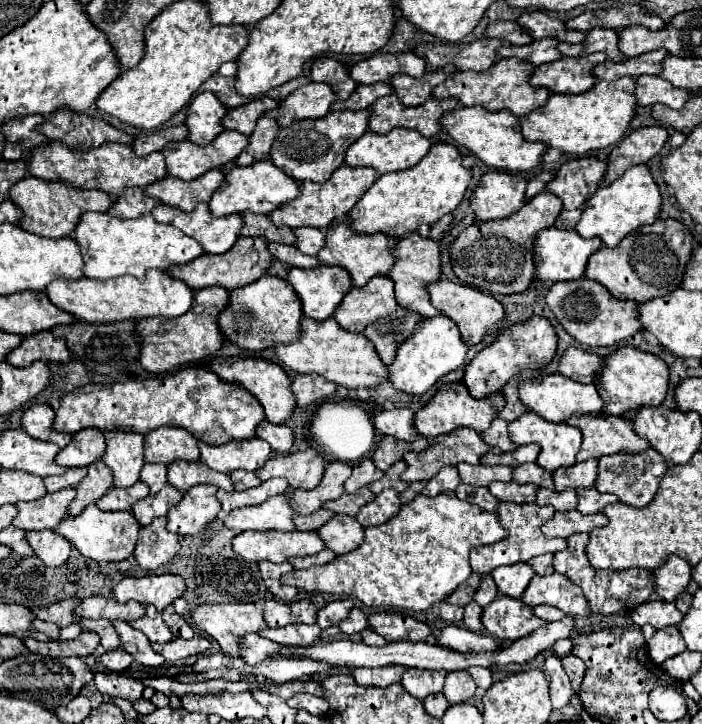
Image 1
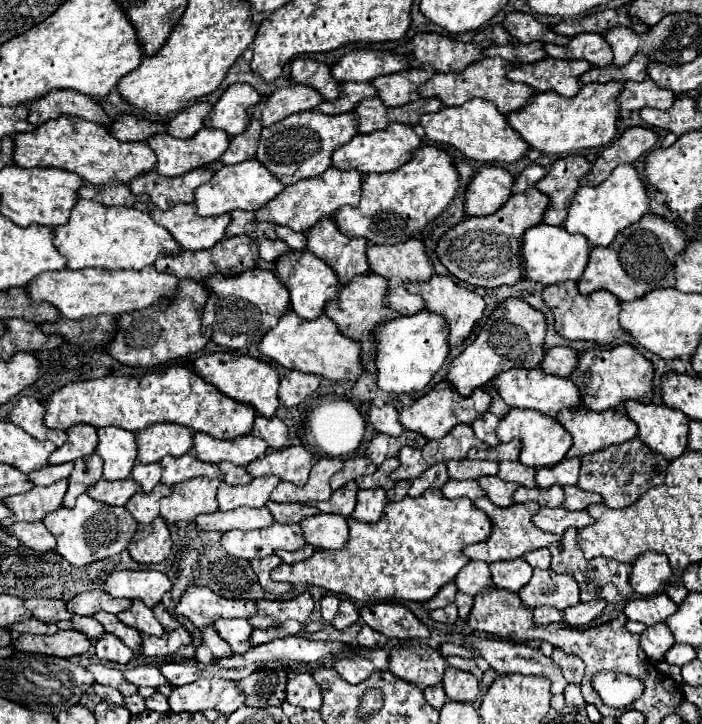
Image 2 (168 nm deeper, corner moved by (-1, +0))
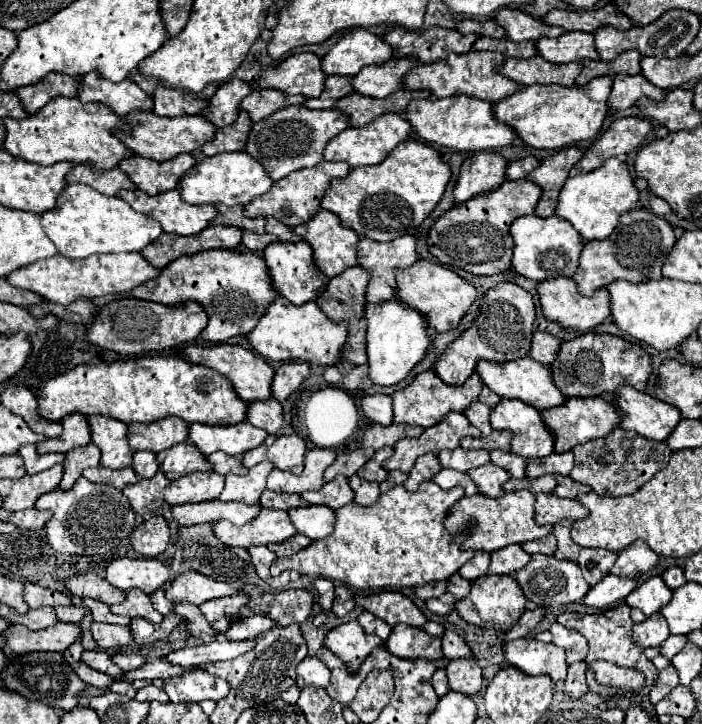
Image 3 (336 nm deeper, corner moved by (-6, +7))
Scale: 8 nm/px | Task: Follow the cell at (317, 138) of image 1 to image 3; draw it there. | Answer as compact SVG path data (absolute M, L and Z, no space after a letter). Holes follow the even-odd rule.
M285 106L283 110L277 110L273 116L267 116L265 120L259 120L253 124L249 136L247 136L247 152L259 160L271 180L281 180L287 174L309 168L319 162L323 162L323 150L331 138L335 138L339 132L343 132L349 126L349 118L341 112L331 110L309 110L305 106Z

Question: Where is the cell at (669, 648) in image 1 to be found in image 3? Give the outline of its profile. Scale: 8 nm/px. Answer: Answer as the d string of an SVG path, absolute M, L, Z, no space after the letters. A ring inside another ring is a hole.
M659 612L647 616L645 622L641 624L633 624L633 640L643 648L659 646L667 636L669 636L669 628Z

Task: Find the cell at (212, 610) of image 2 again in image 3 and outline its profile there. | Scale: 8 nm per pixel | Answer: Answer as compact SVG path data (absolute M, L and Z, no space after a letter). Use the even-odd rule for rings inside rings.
M183 572L165 586L167 600L191 602L195 606L201 606L203 602L211 598L223 598L223 596L233 596L233 594L237 594L237 588L225 582L217 582L199 572Z

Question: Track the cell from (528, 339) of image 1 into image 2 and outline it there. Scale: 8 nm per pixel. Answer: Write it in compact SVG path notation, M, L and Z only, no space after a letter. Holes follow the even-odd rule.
M508 299L494 311L494 323L490 319L476 335L476 341L470 343L464 353L460 353L450 363L448 381L456 387L460 395L472 395L474 389L486 387L496 375L508 369L536 369L544 359L544 335L546 335L546 319L540 311L532 309L526 301Z

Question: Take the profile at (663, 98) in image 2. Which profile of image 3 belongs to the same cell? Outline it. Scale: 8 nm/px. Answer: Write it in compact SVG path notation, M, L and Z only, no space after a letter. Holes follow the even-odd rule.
M617 74L613 76L613 88L609 96L609 106L615 110L625 110L633 106L641 96L649 96L653 100L663 100L665 92L657 90L643 74Z

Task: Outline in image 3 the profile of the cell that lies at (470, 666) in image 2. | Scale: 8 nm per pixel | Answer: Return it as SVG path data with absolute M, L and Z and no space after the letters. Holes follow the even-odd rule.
M445 630L441 640L443 640L443 654L445 654L445 658L455 660L455 658L471 658L473 656L469 646L463 642L463 638L457 636L453 630Z

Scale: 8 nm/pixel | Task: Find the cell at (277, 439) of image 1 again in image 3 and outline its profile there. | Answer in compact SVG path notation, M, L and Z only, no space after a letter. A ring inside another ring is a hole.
M275 398L249 402L247 406L247 422L251 422L257 428L263 428L269 434L279 434L283 424L283 410L281 402Z

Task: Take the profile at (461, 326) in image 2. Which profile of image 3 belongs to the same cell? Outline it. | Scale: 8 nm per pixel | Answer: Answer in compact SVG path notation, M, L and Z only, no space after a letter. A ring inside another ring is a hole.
M417 260L413 266L405 270L397 270L395 280L397 280L397 298L409 304L411 308L419 310L427 318L429 328L433 332L447 332L449 328L457 326L463 314L477 300L477 292L469 282L459 278L453 270L445 268L443 264L435 264L427 260Z

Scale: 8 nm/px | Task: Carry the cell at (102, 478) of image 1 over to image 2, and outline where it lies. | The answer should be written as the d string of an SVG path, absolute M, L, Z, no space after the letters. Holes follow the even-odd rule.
M92 453L90 457L76 459L74 471L68 479L68 493L64 497L64 507L74 507L74 501L78 495L86 493L92 483L98 483L102 479L102 459Z

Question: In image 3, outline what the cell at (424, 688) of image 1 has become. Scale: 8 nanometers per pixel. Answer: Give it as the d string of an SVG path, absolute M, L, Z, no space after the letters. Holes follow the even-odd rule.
M395 624L385 646L399 658L443 658L441 638L429 636L423 628L413 628L407 624Z

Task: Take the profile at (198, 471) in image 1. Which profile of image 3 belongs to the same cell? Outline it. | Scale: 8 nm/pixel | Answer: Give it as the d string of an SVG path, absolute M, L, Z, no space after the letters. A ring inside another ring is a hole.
M181 442L169 450L159 452L157 462L169 480L181 478L189 472L211 470L211 464L207 462L207 458L191 442Z

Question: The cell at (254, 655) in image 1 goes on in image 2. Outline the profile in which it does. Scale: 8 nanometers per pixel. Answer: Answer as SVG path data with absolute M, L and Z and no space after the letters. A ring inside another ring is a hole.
M218 619L214 623L214 629L218 631L218 635L222 639L226 639L230 643L234 653L246 653L252 649L248 639L254 629L246 619Z

